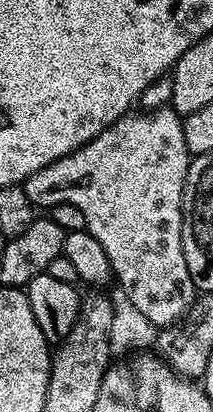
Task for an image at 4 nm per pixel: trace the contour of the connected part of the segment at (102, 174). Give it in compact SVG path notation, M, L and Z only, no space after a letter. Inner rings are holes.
M170 105L158 107L156 111L143 111L138 113L139 115L135 114L122 115L112 127L105 128L100 135L93 137L93 141L89 141L84 147L78 147L73 153L37 169L37 173L33 173L21 186L36 209L43 209L43 207L50 209L64 203L65 205L77 205L77 209L81 209L81 213L85 213L87 231L93 237L97 237L101 249L105 249L105 257L109 257L111 262L114 282L116 284L119 282L120 289L124 291L122 294L125 299L135 305L141 313L145 313L145 317L153 323L155 328L162 329L178 324L197 298L197 288L193 277L189 277L189 265L185 265L185 253L183 252L183 190L187 180L187 170L193 157L187 152L185 145L183 119Z

